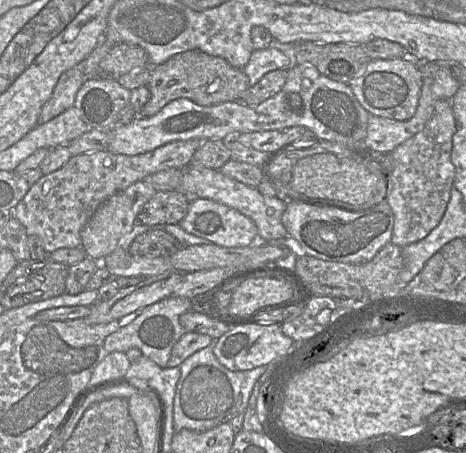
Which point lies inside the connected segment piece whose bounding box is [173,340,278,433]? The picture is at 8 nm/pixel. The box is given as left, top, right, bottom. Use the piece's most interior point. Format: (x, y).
(208, 394)

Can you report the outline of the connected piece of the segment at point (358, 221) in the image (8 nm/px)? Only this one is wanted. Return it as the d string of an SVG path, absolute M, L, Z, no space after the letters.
M289 200L282 215L290 242L290 252L307 254L321 260L342 263L370 261L385 245L391 242L394 214L387 201L363 211L350 211L318 207Z

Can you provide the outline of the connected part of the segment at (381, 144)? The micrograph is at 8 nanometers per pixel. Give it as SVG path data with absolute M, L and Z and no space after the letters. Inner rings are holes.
M422 79L417 110L409 120L398 121L370 115L364 143L372 152L392 153L399 145L424 129L433 116L436 96L431 90L431 79Z

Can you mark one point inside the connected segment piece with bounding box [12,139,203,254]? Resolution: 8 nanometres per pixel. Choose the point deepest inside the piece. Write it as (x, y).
(58, 206)

